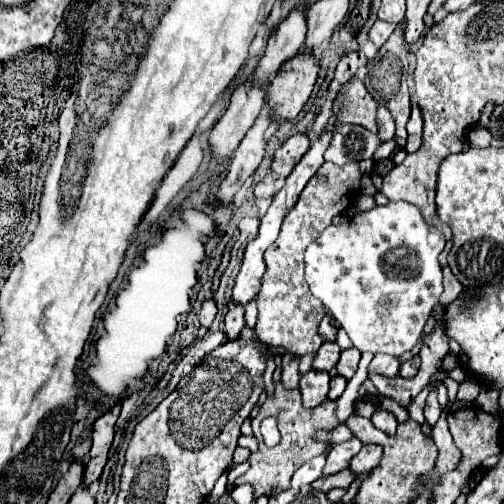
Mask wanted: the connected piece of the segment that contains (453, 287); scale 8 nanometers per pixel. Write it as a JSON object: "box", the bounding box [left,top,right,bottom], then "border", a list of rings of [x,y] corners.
{"box":[438,240,462,307],"border":[[[452,240],[446,243],[444,250],[442,251],[442,255],[440,255],[440,265],[442,265],[442,271],[444,271],[444,295],[442,295],[442,299],[438,301],[442,307],[448,307],[450,303],[454,303],[456,301],[456,297],[462,293],[462,285],[460,285],[460,281],[452,275],[452,271],[450,271],[450,267],[448,267],[447,256],[453,247]]]}

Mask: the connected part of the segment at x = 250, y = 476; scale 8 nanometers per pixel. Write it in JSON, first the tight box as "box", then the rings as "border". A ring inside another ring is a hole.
{"box":[234,381,338,497],"border":[[[280,381],[274,383],[276,385],[276,391],[274,391],[274,397],[272,399],[266,399],[260,407],[260,413],[252,419],[252,431],[254,431],[254,437],[258,439],[260,443],[260,449],[250,455],[248,463],[250,463],[250,469],[240,475],[234,485],[252,485],[254,487],[254,497],[260,497],[260,495],[274,495],[274,493],[280,493],[284,489],[288,489],[290,485],[290,479],[292,479],[292,473],[304,465],[306,461],[310,461],[312,457],[320,455],[324,451],[324,443],[320,441],[314,441],[314,433],[318,429],[324,429],[324,431],[332,431],[338,423],[336,423],[336,401],[330,401],[326,399],[322,405],[318,405],[316,409],[304,409],[302,407],[302,401],[300,401],[300,389],[292,389],[292,391],[286,391],[282,387]],[[266,417],[278,417],[278,429],[280,429],[280,443],[274,445],[274,447],[266,447],[264,441],[262,441],[262,435],[260,435],[260,421],[266,419]]]}

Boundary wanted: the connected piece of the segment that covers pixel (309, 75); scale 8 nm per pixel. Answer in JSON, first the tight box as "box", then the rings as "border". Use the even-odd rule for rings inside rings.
{"box":[268,51,320,121],"border":[[[300,51],[288,59],[268,85],[268,105],[274,107],[272,117],[286,121],[296,117],[306,105],[320,73],[320,59],[314,53]]]}

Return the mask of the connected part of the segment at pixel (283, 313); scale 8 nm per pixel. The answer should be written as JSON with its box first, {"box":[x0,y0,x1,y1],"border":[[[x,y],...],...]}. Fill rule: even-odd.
{"box":[254,161,362,357],"border":[[[326,161],[304,187],[298,203],[284,217],[278,239],[264,251],[266,273],[262,277],[262,287],[256,297],[258,323],[254,329],[256,337],[262,343],[272,347],[284,347],[290,355],[296,357],[316,353],[316,327],[320,325],[326,311],[306,287],[304,251],[330,225],[334,215],[340,215],[346,207],[354,203],[360,191],[360,177],[362,175],[358,163],[346,163],[344,167],[338,167]]]}

